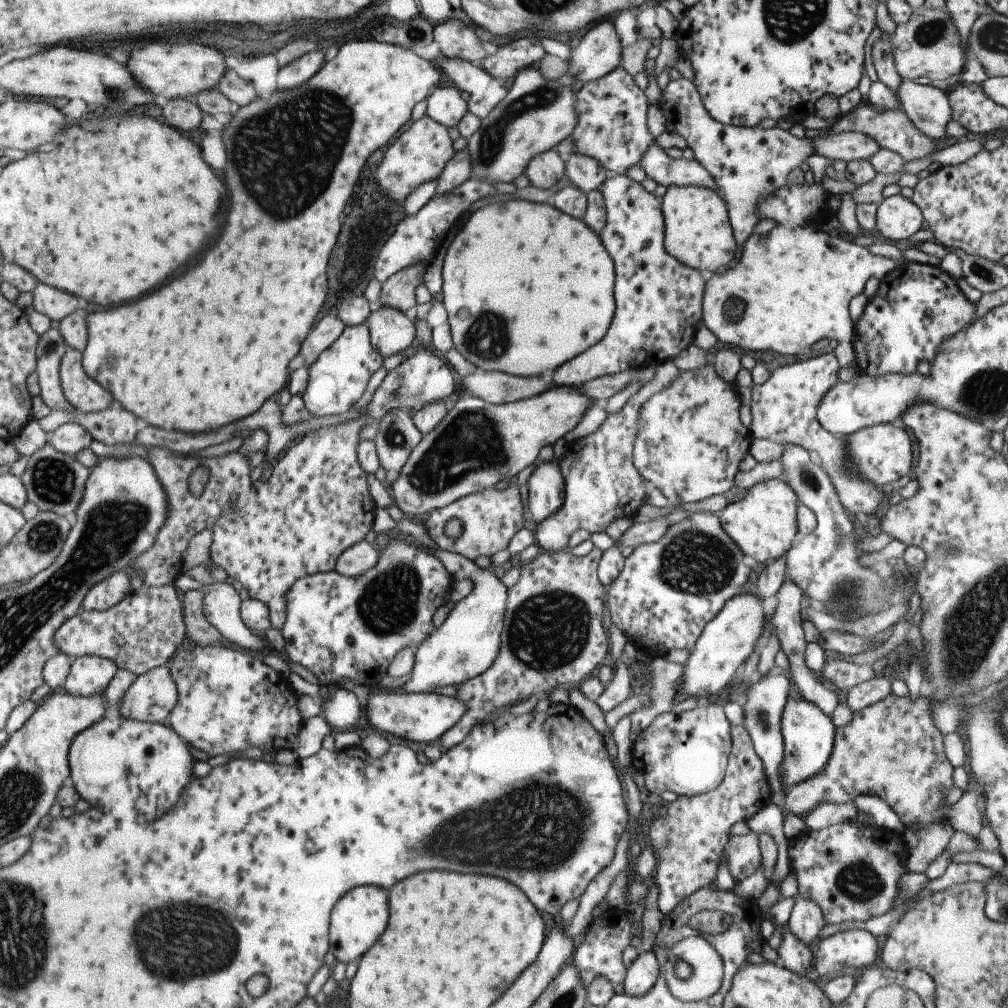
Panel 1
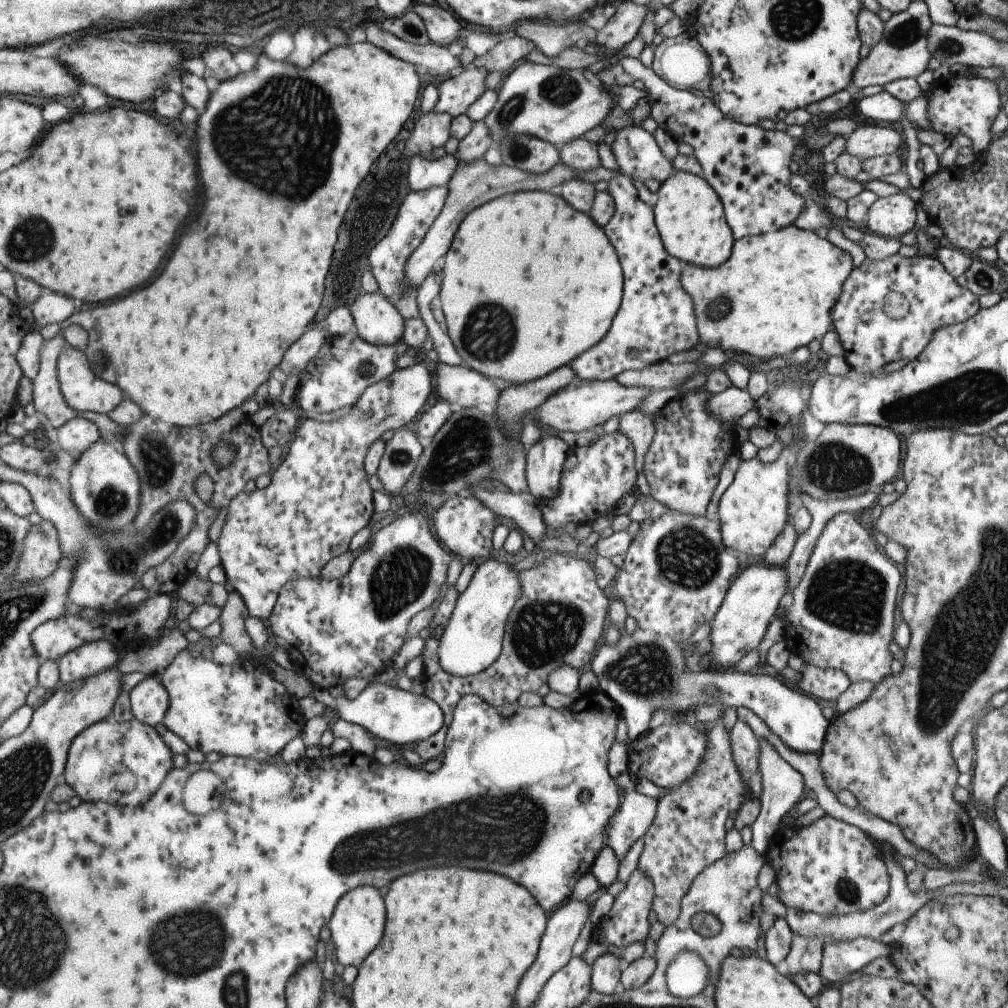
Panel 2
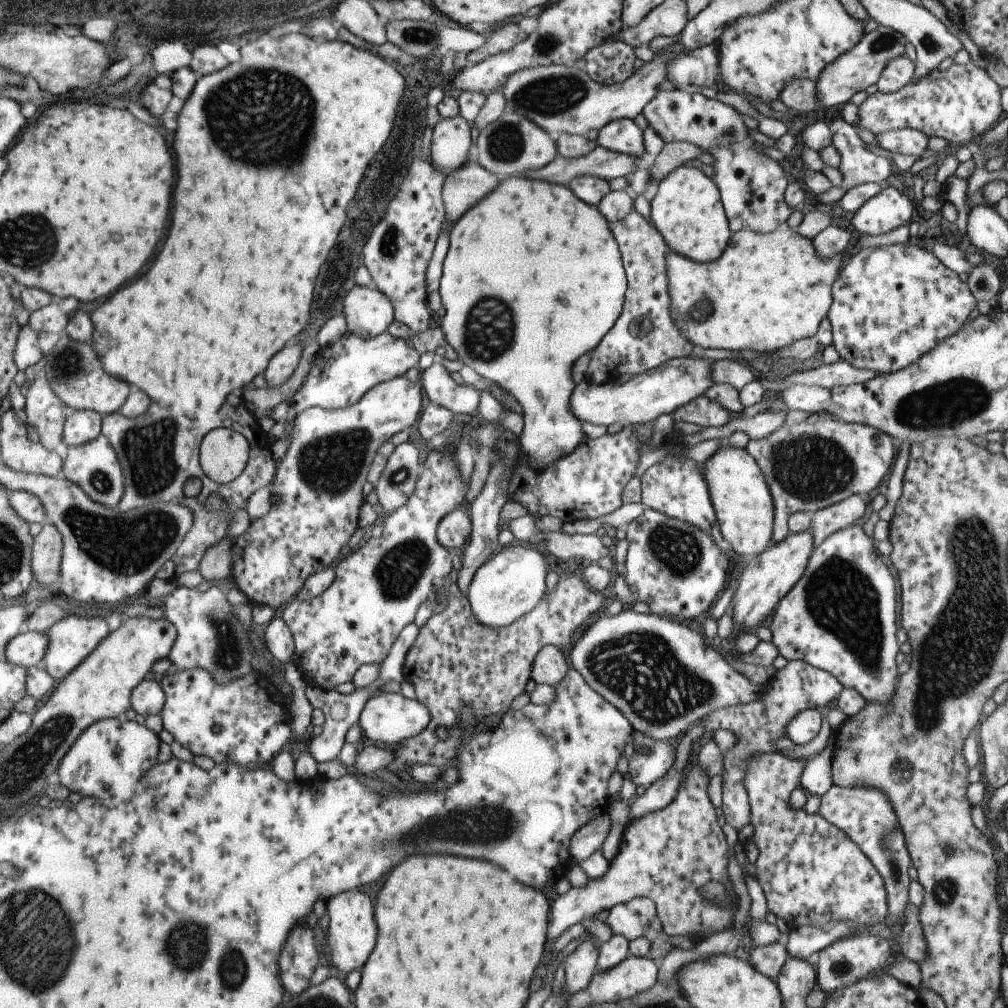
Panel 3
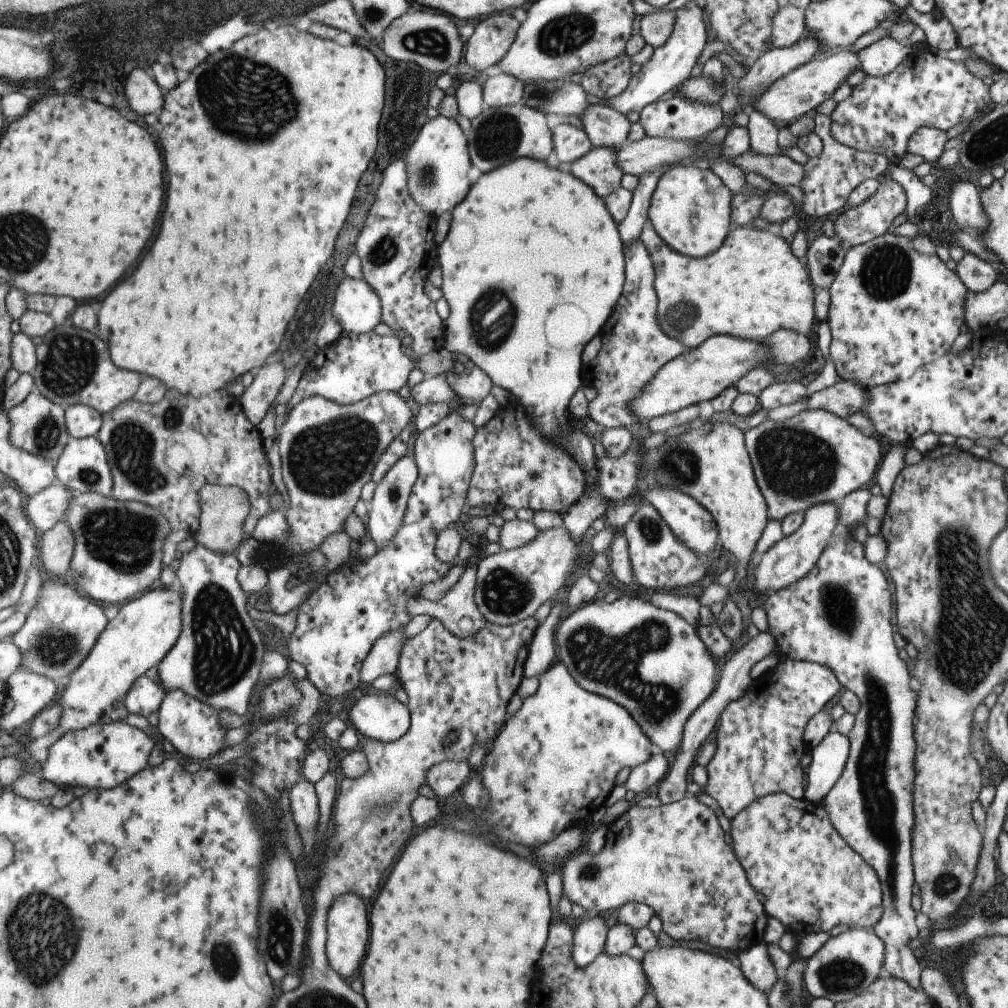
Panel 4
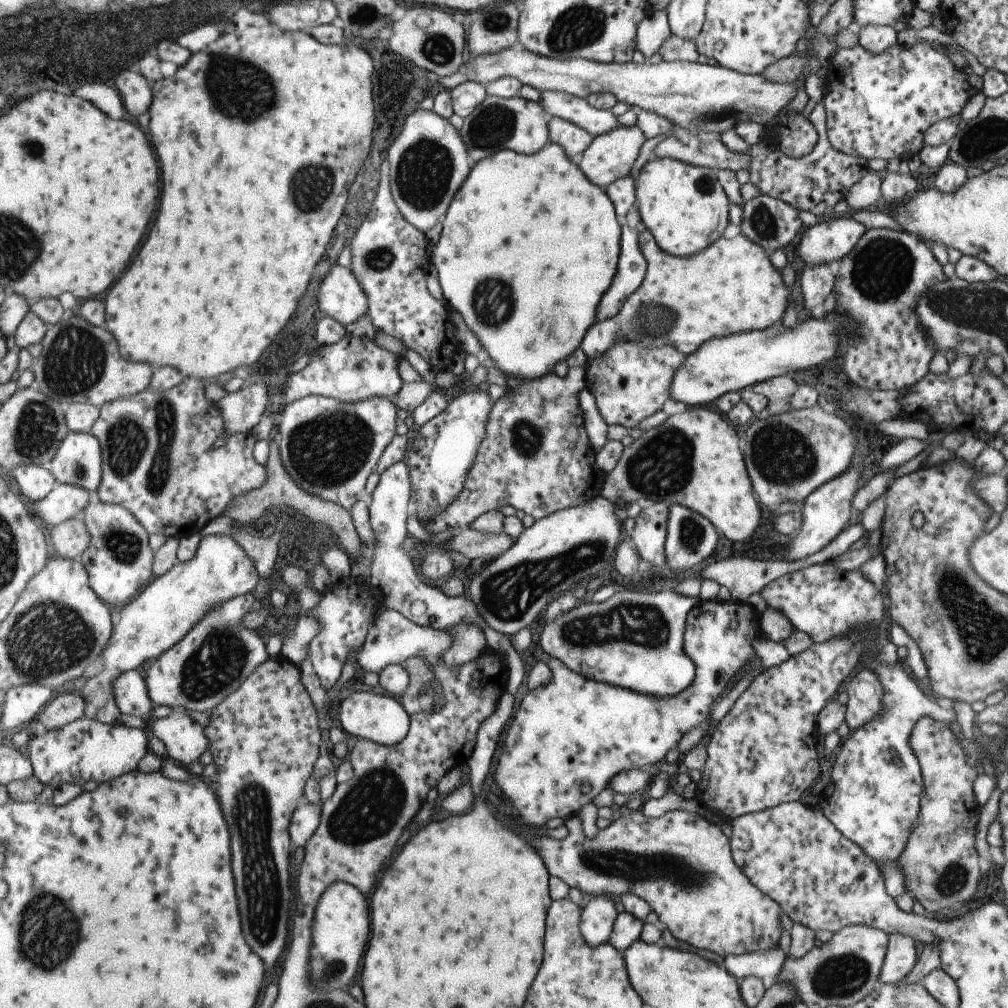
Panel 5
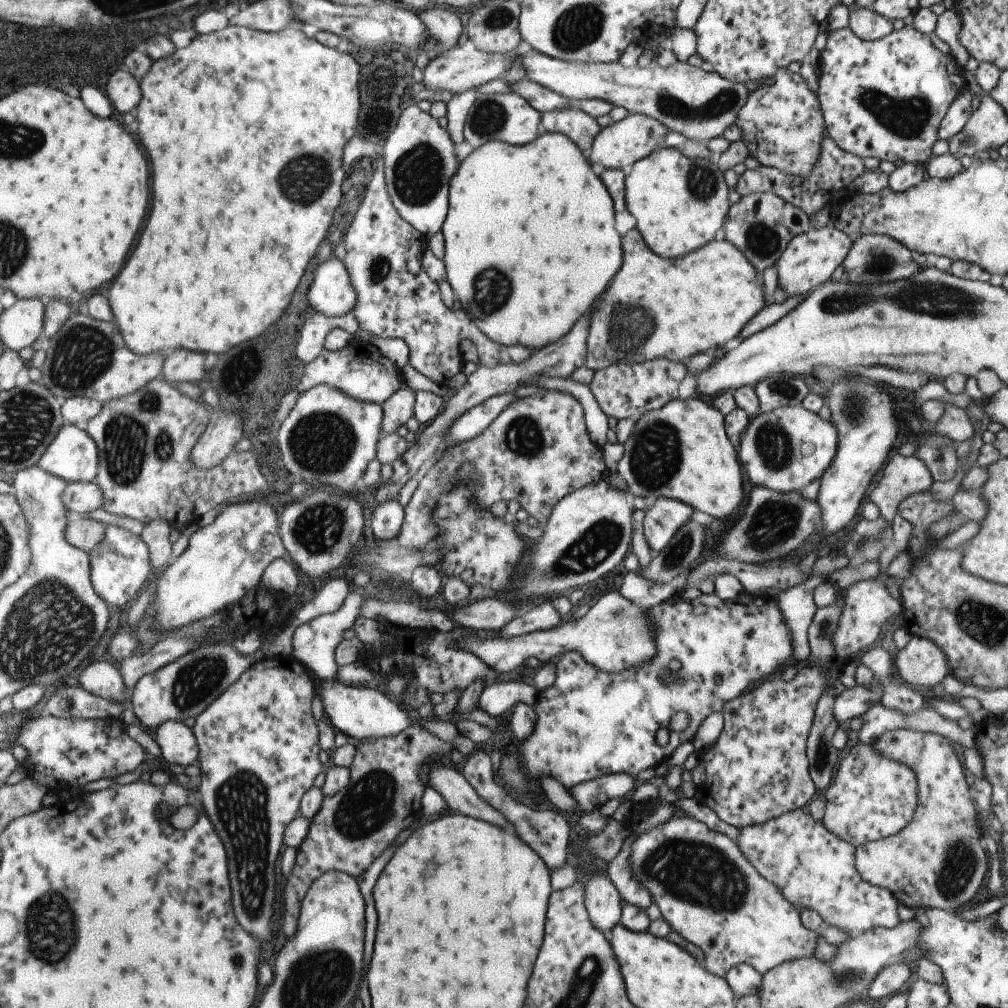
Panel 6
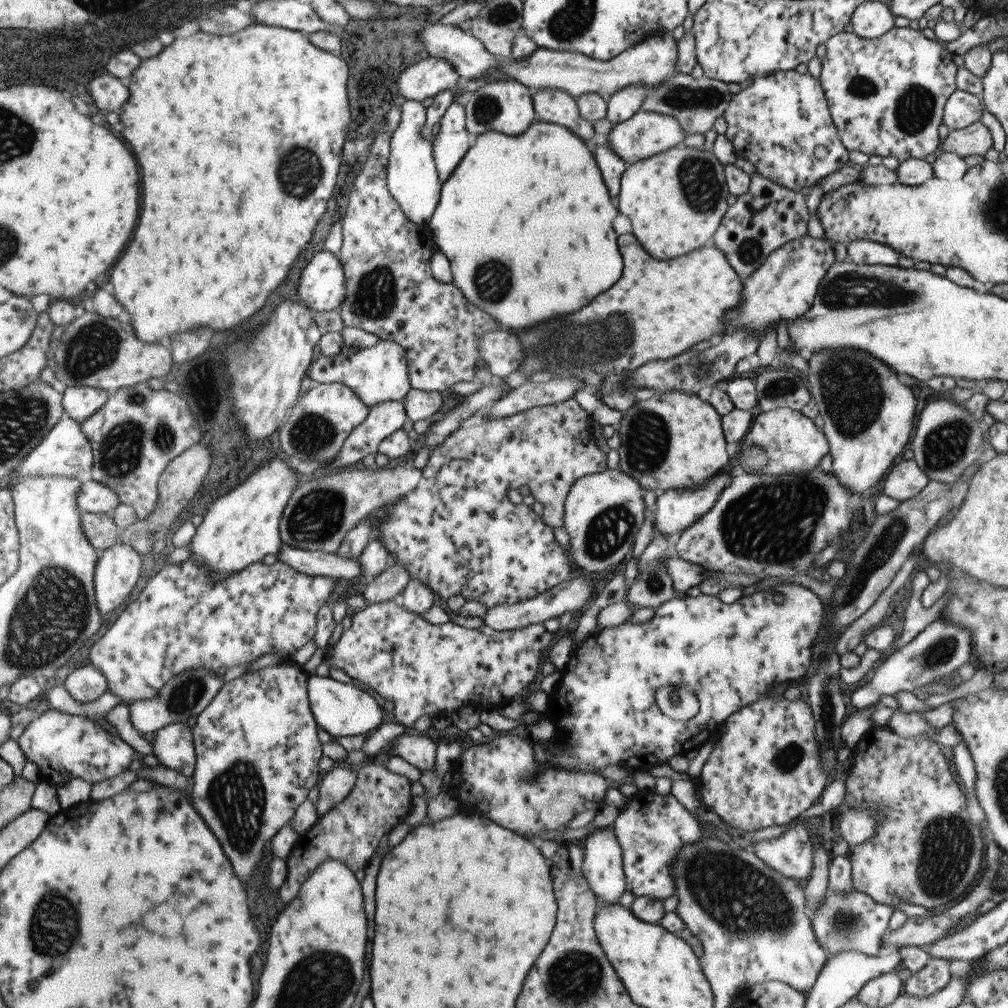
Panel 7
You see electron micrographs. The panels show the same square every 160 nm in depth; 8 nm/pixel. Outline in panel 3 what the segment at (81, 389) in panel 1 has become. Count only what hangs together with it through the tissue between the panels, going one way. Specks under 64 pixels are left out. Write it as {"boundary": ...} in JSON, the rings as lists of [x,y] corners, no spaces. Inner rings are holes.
{"boundary":[[[62,334],[49,355],[44,371],[51,390],[70,411],[90,409],[101,416],[109,415],[118,411],[127,399],[129,384],[103,372],[101,362],[95,356],[89,342],[78,343]]]}

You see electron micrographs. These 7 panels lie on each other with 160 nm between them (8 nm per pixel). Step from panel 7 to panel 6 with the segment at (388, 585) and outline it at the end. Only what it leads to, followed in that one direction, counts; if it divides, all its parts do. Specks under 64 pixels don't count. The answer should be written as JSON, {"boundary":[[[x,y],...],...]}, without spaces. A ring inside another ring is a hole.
{"boundary":[[[544,390],[532,396],[516,398],[495,420],[480,434],[466,441],[454,444],[454,447],[442,454],[427,466],[417,477],[417,486],[403,500],[404,519],[401,523],[396,544],[408,549],[423,550],[424,544],[436,538],[436,528],[430,519],[431,509],[436,503],[439,492],[452,489],[454,480],[458,479],[456,470],[461,463],[474,464],[474,501],[480,507],[489,508],[497,500],[517,500],[519,506],[533,516],[538,526],[544,528],[552,508],[566,494],[583,485],[605,479],[607,469],[603,464],[603,447],[597,446],[587,434],[582,406],[571,396],[562,391]],[[354,591],[348,593],[339,610],[331,614],[316,616],[303,624],[296,626],[291,636],[291,656],[299,663],[304,665],[309,672],[315,677],[319,677],[322,681],[332,680],[335,678],[337,666],[333,661],[333,650],[340,641],[341,632],[351,627],[362,601],[359,592]]]}

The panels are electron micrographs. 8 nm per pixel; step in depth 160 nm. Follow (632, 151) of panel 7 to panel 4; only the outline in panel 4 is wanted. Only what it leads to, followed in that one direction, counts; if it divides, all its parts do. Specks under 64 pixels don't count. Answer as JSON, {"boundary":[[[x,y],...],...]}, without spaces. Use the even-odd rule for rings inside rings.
{"boundary":[[[592,147],[570,164],[570,173],[590,186],[601,200],[619,187],[619,180],[623,176],[616,163],[615,150],[617,148]]]}

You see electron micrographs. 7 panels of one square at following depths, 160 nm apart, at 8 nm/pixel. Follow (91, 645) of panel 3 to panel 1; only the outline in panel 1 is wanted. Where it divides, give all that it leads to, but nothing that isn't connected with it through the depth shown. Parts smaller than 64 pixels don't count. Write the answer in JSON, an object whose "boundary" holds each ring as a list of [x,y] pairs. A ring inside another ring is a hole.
{"boundary":[[[79,656],[71,660],[69,674],[63,682],[63,690],[71,696],[95,696],[108,688],[116,672],[116,666],[99,656]]]}

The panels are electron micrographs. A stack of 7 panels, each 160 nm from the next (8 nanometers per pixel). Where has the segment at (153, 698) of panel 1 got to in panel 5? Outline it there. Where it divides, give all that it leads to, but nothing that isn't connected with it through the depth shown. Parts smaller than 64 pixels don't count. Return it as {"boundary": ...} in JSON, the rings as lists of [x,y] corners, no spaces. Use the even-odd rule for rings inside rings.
{"boundary":[[[141,670],[122,672],[111,682],[112,695],[120,714],[145,718],[152,708]]]}

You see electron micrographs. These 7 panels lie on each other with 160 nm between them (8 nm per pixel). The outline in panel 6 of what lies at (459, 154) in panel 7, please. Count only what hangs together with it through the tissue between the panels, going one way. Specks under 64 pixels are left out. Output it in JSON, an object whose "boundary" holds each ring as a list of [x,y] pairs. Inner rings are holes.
{"boundary":[[[463,91],[457,93],[446,103],[446,119],[448,123],[445,126],[445,132],[449,135],[451,142],[456,147],[464,141],[462,130],[466,122],[467,111],[473,104],[476,94],[472,91]]]}

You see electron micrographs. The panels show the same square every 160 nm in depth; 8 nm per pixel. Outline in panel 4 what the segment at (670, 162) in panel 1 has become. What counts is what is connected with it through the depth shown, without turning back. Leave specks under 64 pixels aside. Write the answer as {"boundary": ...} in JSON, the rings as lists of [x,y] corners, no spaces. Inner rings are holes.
{"boundary":[[[587,105],[578,118],[593,147],[613,149],[626,142],[630,122],[615,109],[607,105]]]}

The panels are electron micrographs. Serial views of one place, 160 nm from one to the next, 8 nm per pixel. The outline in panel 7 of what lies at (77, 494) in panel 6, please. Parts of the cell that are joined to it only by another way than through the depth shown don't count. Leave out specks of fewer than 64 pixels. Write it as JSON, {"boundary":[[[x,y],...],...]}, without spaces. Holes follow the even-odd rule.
{"boundary":[[[93,480],[80,484],[76,505],[81,513],[111,514],[113,508],[115,508],[118,503],[117,493],[107,485]]]}

